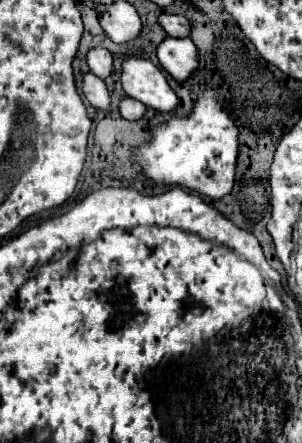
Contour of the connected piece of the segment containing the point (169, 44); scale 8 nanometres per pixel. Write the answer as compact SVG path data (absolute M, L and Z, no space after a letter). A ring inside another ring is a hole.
M166 36L158 44L156 56L162 68L178 82L184 82L198 68L198 50L190 38Z

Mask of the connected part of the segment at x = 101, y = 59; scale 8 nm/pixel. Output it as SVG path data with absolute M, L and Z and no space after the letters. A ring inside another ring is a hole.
M90 48L86 54L86 62L92 74L106 78L112 72L112 54L106 48Z

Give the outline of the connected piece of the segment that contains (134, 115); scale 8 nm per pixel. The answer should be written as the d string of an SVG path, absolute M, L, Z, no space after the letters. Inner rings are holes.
M130 96L122 98L118 108L120 108L122 118L126 118L126 120L140 120L142 114L146 112L146 106L142 102L138 102L138 100L132 100Z

